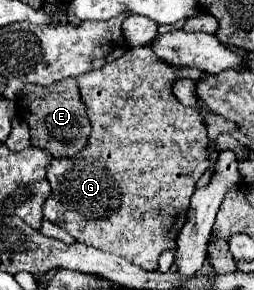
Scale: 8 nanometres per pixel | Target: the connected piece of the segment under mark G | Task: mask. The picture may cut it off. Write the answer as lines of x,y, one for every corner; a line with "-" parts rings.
149,45
133,47
109,65
75,77
91,121
91,133
81,153
65,159
53,157
49,161
47,181
51,185
51,195
43,203
45,219
67,229
79,243
117,253
145,271
155,271
159,255
175,247
177,235
185,223
191,199
191,175
197,175
197,163
209,159
211,145
219,151
237,145
231,135
219,135
215,141
209,139
201,115
181,105
173,95
173,83
177,79
199,81
201,77
205,77
205,73
199,69
185,67
177,71
165,65
155,57

